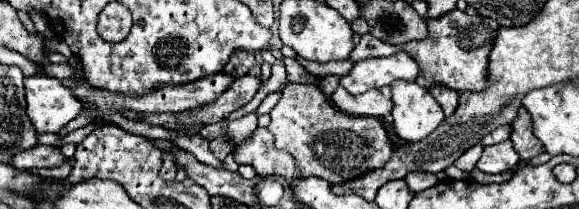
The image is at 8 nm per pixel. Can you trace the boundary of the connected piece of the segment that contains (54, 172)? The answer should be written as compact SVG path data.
M65 162L63 165L59 167L55 167L53 169L30 169L30 173L33 175L38 175L43 177L43 179L55 179L55 180L63 180L67 178L72 171L72 165L69 165L69 162Z

